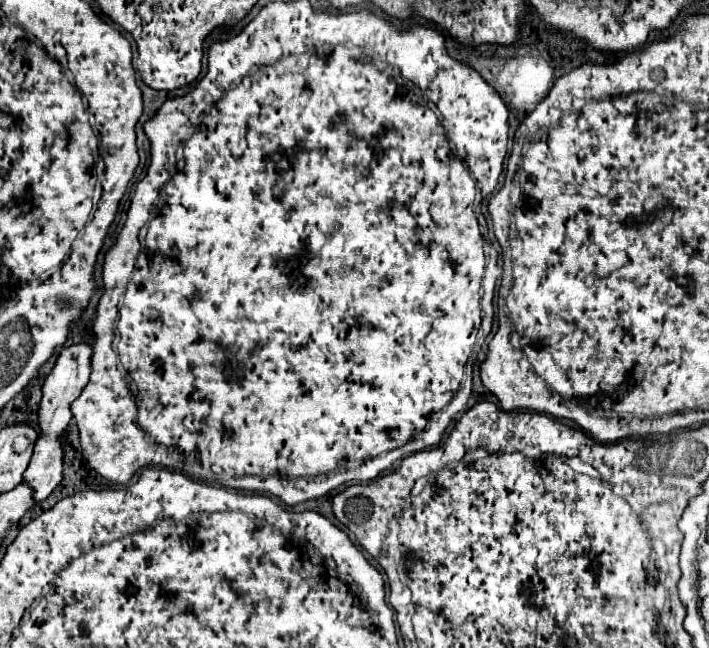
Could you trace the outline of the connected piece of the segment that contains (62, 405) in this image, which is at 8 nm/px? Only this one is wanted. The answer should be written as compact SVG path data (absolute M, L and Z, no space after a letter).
M81 343L75 347L65 347L53 367L53 371L47 375L45 383L43 383L43 399L41 399L41 407L39 407L39 419L37 425L41 429L41 435L35 443L35 451L31 457L31 463L27 467L27 471L23 473L23 483L27 487L31 487L33 491L33 501L41 503L45 501L53 489L61 483L63 479L63 445L61 445L61 437L71 421L71 403L79 397L79 393L83 391L83 387L89 381L89 371L91 371L91 345Z

